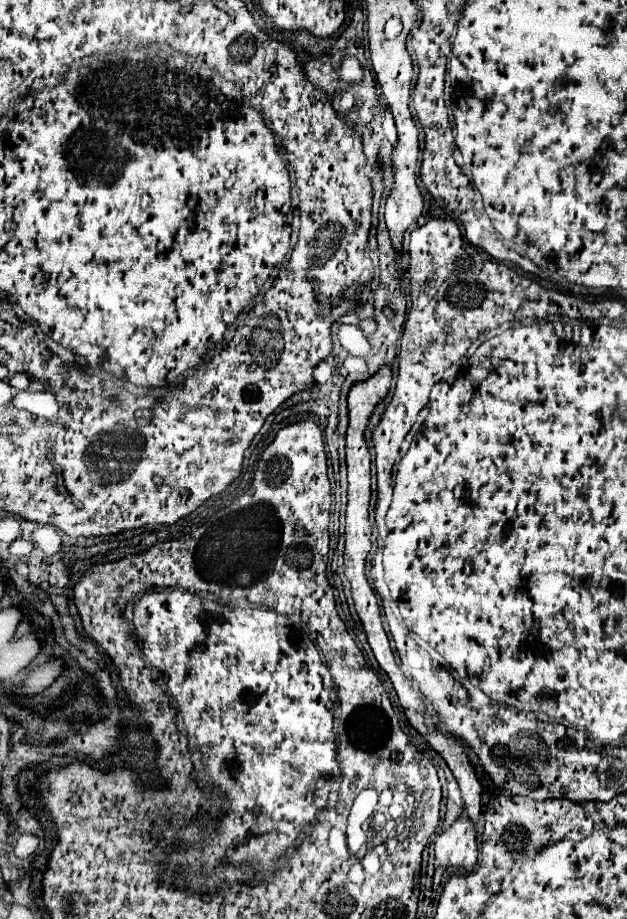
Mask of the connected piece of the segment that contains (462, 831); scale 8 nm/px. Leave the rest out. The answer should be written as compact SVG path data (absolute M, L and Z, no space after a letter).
M466 816L456 818L452 826L436 838L434 852L440 866L462 866L464 870L472 870L478 858L476 826Z

